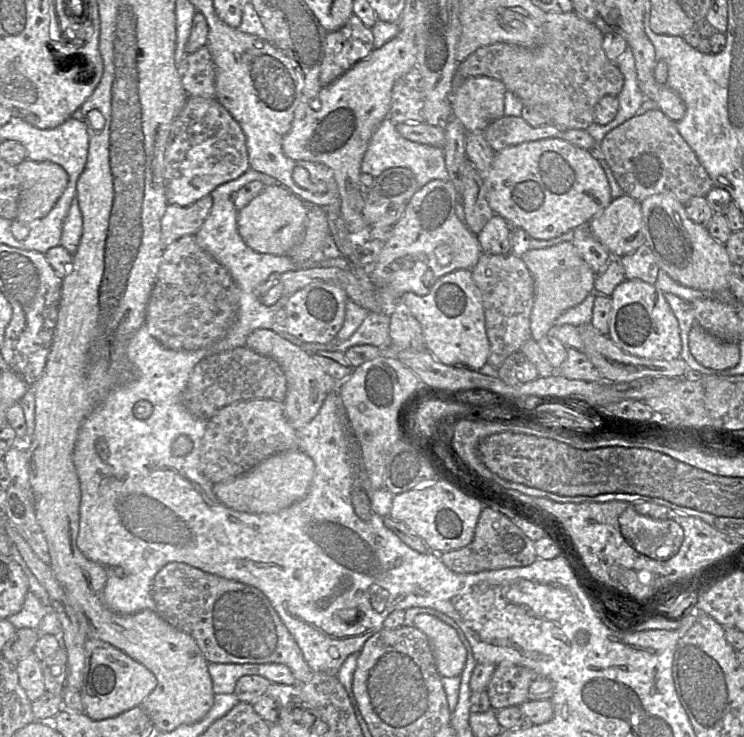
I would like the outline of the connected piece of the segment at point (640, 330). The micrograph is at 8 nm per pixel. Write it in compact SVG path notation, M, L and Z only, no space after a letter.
M626 279L610 297L612 308L608 336L619 348L633 356L652 360L680 357L682 344L679 323L661 290L639 279Z

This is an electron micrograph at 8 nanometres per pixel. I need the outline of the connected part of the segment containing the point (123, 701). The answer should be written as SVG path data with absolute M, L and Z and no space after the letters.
M88 639L85 652L81 697L85 713L93 720L116 717L140 706L157 686L157 678L148 668L108 642Z

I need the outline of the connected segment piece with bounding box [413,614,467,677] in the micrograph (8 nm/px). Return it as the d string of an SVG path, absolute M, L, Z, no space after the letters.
M418 614L413 624L428 637L439 674L443 677L461 675L467 651L456 631L429 614Z

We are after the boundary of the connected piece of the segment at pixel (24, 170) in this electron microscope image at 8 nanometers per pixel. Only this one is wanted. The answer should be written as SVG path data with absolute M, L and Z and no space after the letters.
M25 159L16 166L20 200L16 220L29 225L45 217L62 195L68 176L58 164Z

